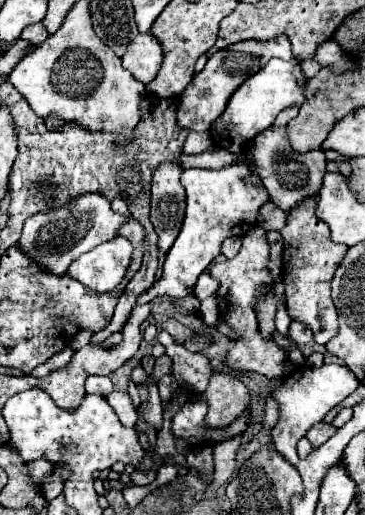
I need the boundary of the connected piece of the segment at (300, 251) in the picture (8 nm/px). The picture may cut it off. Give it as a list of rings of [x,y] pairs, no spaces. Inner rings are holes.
[[[312,199],[312,205],[294,205],[288,211],[286,225],[280,229],[280,235],[284,239],[282,279],[284,279],[288,315],[294,321],[300,321],[306,327],[310,327],[314,333],[314,341],[318,345],[326,345],[338,333],[336,309],[330,297],[330,283],[348,247],[336,245],[330,239],[330,227],[316,217],[314,209],[316,201]]]

